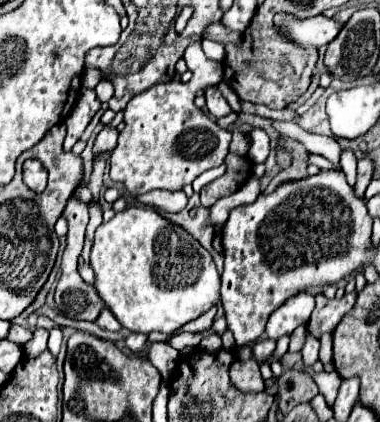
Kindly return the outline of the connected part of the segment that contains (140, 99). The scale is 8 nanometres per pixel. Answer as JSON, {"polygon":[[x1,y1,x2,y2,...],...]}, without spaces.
{"polygon":[[190,43,186,47,184,61,192,71,190,83,154,85,142,91,142,95,130,99,124,109,124,129,110,155,110,177,132,197,154,189,180,191,200,173,222,165,228,155,232,133,220,129,216,121,194,105,198,89,218,85,222,81,222,63,208,59,200,43]]}

